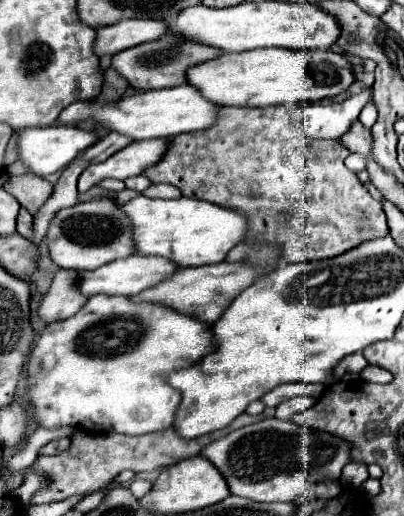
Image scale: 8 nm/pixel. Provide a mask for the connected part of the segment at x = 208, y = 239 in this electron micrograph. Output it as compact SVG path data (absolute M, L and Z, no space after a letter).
M138 195L124 203L122 213L132 223L132 241L140 255L160 255L176 267L202 267L222 263L232 247L236 247L246 233L246 219L238 211L218 207L208 201L180 197L176 201L150 199Z

